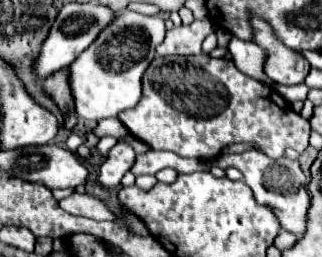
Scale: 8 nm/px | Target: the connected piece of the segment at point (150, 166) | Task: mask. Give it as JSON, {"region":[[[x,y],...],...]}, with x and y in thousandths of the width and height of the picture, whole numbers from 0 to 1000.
{"region":[[[463,580],[444,603],[425,603],[413,650],[401,658],[419,689],[425,681],[481,681],[488,665],[512,658],[512,650],[537,650],[537,603],[525,588],[475,588]]]}

